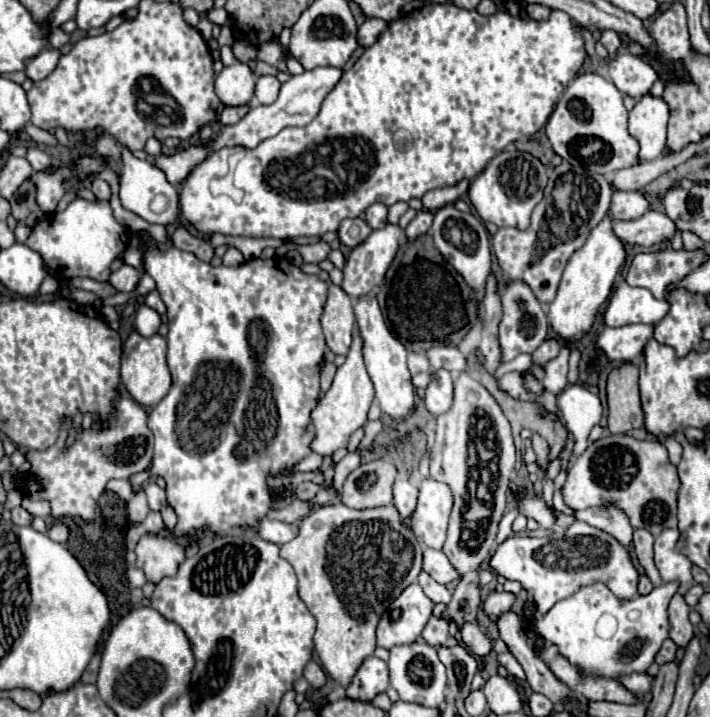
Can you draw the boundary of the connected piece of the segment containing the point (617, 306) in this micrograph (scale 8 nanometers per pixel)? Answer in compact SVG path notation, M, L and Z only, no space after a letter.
M620 281L610 295L608 307L604 311L606 327L624 327L632 323L652 325L668 313L668 303L652 297L648 289L630 287Z

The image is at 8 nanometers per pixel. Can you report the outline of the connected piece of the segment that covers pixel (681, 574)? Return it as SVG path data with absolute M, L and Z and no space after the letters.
M664 529L656 539L654 539L654 561L656 567L662 575L662 581L674 581L678 583L678 593L684 595L692 585L692 573L690 573L690 559L676 549L676 541L678 541L680 533L678 529Z

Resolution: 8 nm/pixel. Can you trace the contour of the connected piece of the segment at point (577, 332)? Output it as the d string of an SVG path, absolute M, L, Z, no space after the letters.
M604 217L600 225L596 225L582 249L578 249L572 259L568 261L568 267L562 275L556 299L548 307L548 319L554 329L554 333L564 341L564 343L574 343L580 341L594 325L596 315L600 311L600 305L606 303L614 279L624 263L624 245L622 241L612 233L612 219Z

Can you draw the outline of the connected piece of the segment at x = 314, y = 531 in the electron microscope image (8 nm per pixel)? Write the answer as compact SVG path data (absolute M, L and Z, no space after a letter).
M338 501L312 509L312 513L300 521L298 535L292 541L280 545L280 555L294 567L300 599L318 621L314 633L314 649L322 661L322 667L336 683L346 687L360 663L376 649L374 631L380 615L396 599L396 595L400 595L410 583L416 581L422 569L422 545L400 521L394 505L358 511Z

